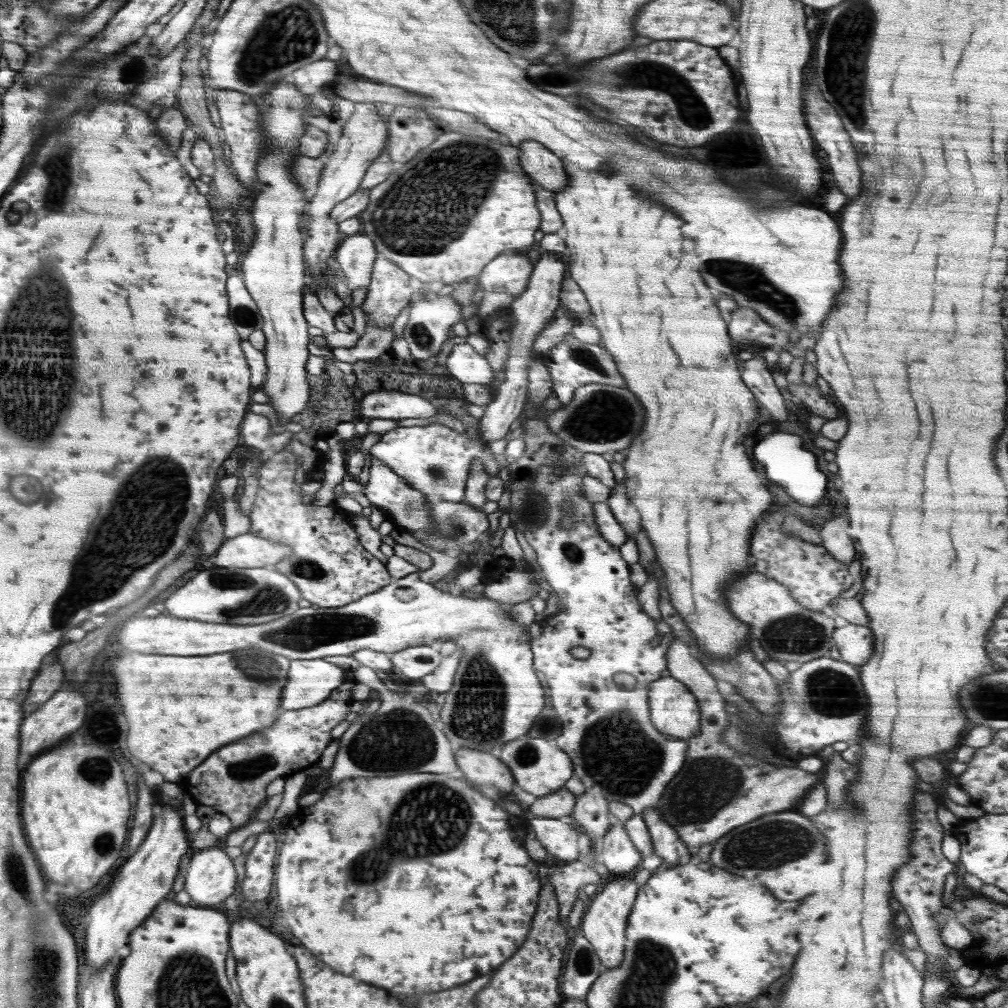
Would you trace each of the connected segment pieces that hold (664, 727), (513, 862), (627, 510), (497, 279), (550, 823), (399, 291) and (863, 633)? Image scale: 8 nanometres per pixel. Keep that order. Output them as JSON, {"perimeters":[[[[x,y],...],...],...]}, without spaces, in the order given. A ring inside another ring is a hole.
{"perimeters":[[[[660,677],[650,684],[648,698],[649,719],[658,732],[686,742],[700,734],[698,701],[684,683]]],[[[410,772],[410,774],[397,774],[396,776],[390,776],[390,778],[384,778],[384,776],[378,776],[378,778],[346,778],[342,782],[338,782],[334,788],[328,788],[326,794],[322,794],[322,798],[312,804],[312,806],[299,807],[295,813],[290,816],[289,823],[286,826],[286,839],[282,842],[280,853],[277,854],[275,860],[275,878],[276,878],[276,894],[278,894],[278,902],[280,902],[280,912],[282,916],[288,920],[288,926],[292,928],[292,934],[310,950],[314,952],[316,956],[320,956],[320,960],[330,966],[332,970],[336,972],[344,972],[346,976],[354,974],[354,972],[360,972],[360,978],[362,982],[368,982],[368,984],[374,984],[374,986],[380,986],[380,988],[386,988],[390,990],[392,994],[430,994],[430,992],[438,992],[438,990],[446,990],[446,988],[452,988],[452,986],[458,986],[458,984],[464,984],[464,982],[470,982],[478,976],[484,976],[484,974],[490,974],[498,970],[504,962],[509,958],[512,958],[516,951],[524,944],[527,939],[528,931],[531,929],[532,919],[536,912],[536,907],[539,899],[539,892],[541,889],[539,872],[536,862],[532,861],[526,848],[524,847],[524,830],[527,827],[527,820],[522,820],[524,816],[510,816],[510,813],[504,812],[502,804],[496,800],[490,800],[486,796],[482,796],[480,792],[472,790],[468,786],[468,782],[464,782],[465,778],[450,778],[448,774],[424,774],[424,772]]],[[[617,482],[612,489],[613,491],[606,501],[613,512],[614,518],[625,530],[628,540],[629,536],[638,533],[640,530],[640,514],[636,510],[636,506],[630,502],[622,482]]],[[[506,252],[495,256],[477,277],[488,292],[503,292],[518,298],[529,283],[533,266],[525,252]]],[[[536,817],[531,818],[529,826],[534,829],[536,838],[546,848],[546,852],[550,856],[554,856],[559,860],[570,862],[578,859],[578,831],[572,827],[570,821],[564,821],[562,818]]],[[[376,255],[368,293],[361,304],[367,320],[373,326],[391,327],[402,308],[409,306],[413,295],[416,295],[410,287],[410,278],[410,275],[388,258]]],[[[848,624],[835,627],[832,634],[834,647],[839,650],[840,660],[859,668],[872,656],[872,630],[868,626]]]]}

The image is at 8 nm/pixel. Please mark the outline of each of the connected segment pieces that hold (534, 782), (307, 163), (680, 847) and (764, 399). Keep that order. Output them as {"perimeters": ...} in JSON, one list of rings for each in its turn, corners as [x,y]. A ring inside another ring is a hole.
{"perimeters":[[[[520,736],[502,746],[500,760],[510,769],[518,786],[536,798],[564,789],[565,781],[574,775],[571,758],[544,738]]],[[[332,146],[326,152],[322,152],[322,156],[318,158],[302,155],[292,162],[291,175],[306,194],[308,202],[316,195],[321,172],[324,171],[326,163],[330,161],[330,155],[332,155]]],[[[652,807],[643,817],[651,836],[653,852],[663,859],[664,864],[670,864],[670,867],[688,864],[692,858],[689,848],[681,841],[676,829],[663,819],[660,810]]],[[[752,345],[746,350],[755,356],[741,363],[741,379],[744,380],[744,384],[753,392],[764,413],[770,414],[778,422],[789,420],[790,413],[784,404],[784,396],[776,387],[771,370],[766,367],[766,362],[759,355],[764,348]]]]}

